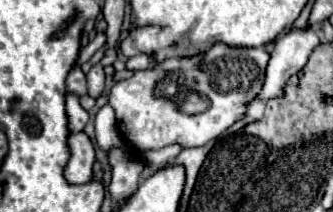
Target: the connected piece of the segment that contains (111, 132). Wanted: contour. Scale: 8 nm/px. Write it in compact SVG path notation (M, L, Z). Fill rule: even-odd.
M109 104L99 108L99 112L95 116L95 134L97 134L97 142L101 148L109 150L111 146L119 146L121 132L115 124L115 112Z

